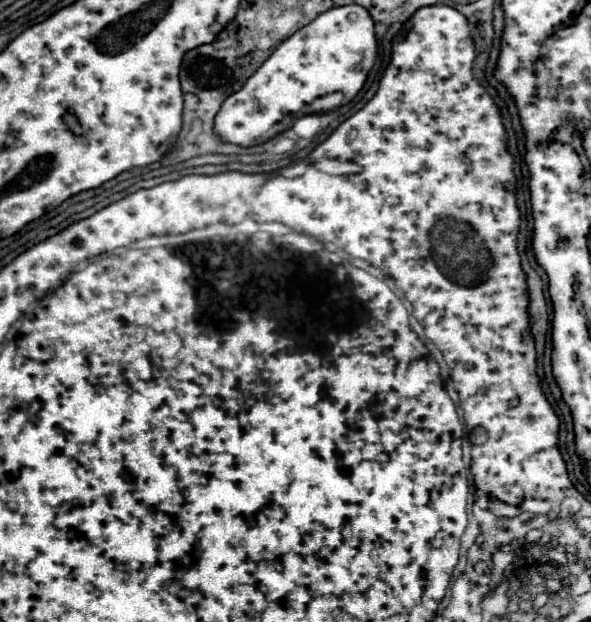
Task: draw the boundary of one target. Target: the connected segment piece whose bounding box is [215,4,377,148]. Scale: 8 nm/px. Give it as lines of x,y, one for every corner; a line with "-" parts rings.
349,4
349,6
337,6
323,14
319,14
313,22
297,30
293,36
289,36
285,42
281,42
273,54
257,68
257,72
241,86
241,90
233,92
225,98
221,104
221,110
215,116
215,134
229,144
237,146
255,146
271,140
273,136
281,134
283,130
293,126
295,114
301,112
305,102
311,102
319,96
331,94
331,92
343,92
343,102
349,102
357,96
357,92
363,88
363,82
373,68
377,58
377,38
375,38
375,24
367,8

